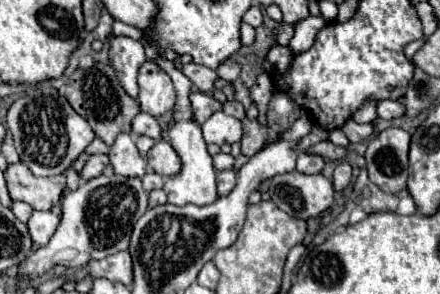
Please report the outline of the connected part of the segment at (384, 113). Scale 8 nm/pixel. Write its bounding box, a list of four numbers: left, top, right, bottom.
[376,100,404,120]

